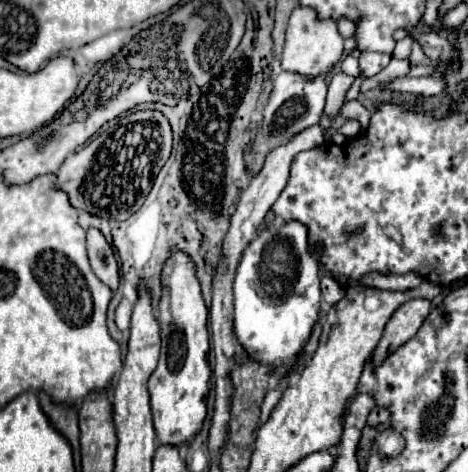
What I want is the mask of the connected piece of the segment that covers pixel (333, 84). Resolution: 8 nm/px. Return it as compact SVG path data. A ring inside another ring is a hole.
M338 72L332 76L330 80L330 86L328 86L328 96L326 96L326 108L324 108L324 114L326 116L334 116L338 114L344 98L346 98L346 92L348 88L352 86L352 78Z

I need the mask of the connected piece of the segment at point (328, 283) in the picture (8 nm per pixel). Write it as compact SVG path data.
M322 274L320 276L320 288L322 288L322 298L328 306L334 306L346 292L344 286L340 286L330 274Z

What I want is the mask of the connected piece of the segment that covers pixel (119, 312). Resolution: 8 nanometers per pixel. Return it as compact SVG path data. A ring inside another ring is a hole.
M122 298L116 308L116 324L122 332L130 328L130 316L132 316L132 304L126 298Z

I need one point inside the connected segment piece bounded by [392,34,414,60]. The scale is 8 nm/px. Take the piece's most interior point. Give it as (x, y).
(402, 50)

